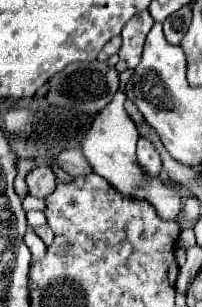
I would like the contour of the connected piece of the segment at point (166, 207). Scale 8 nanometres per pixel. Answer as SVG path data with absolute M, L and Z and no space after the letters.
M117 93L113 97L113 101L105 107L105 111L101 111L101 115L93 117L89 129L83 135L81 151L83 151L85 159L89 161L89 165L93 167L93 171L97 175L105 177L123 195L133 195L133 197L139 197L139 199L147 199L149 203L153 203L153 207L157 209L157 213L163 219L177 219L179 213L181 213L181 201L179 201L177 191L173 187L165 187L159 177L157 179L145 177L141 167L137 165L135 145L137 145L137 139L139 139L139 131L137 131L135 123L129 119L129 115L125 113L123 103L125 103L125 93Z

